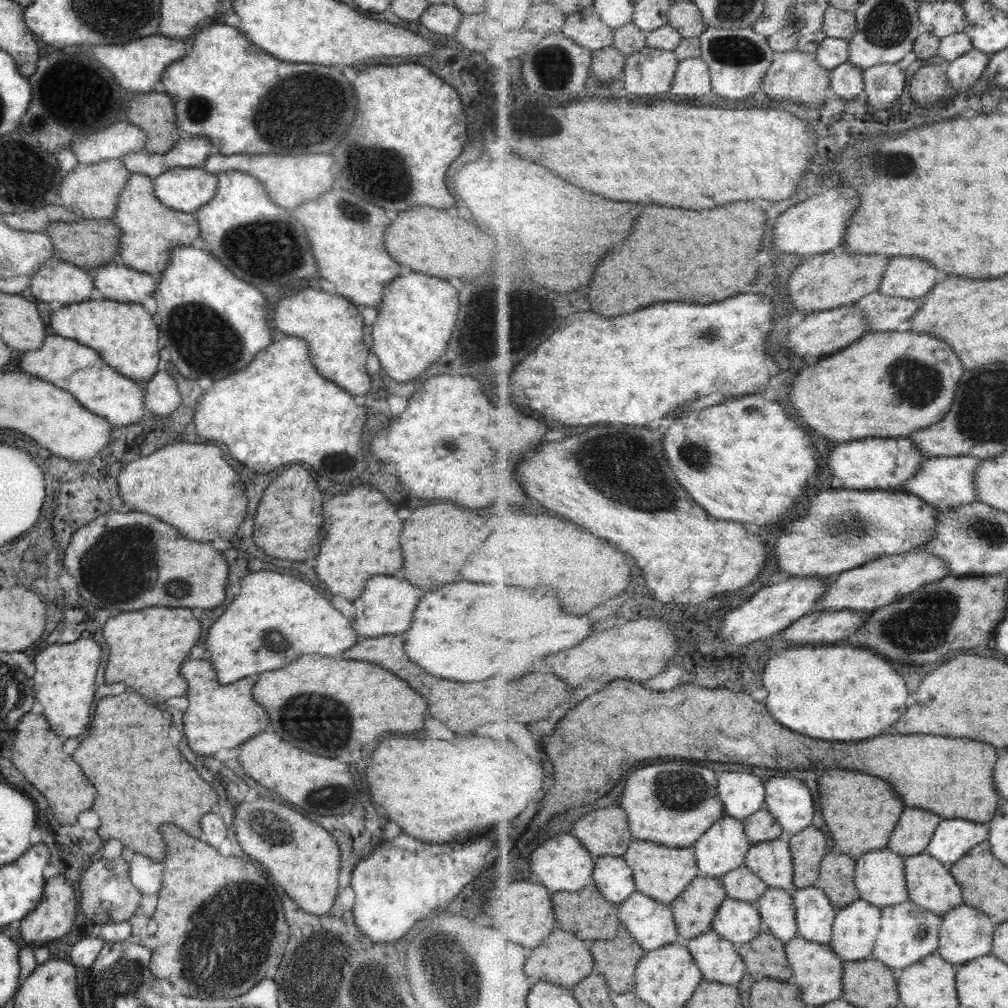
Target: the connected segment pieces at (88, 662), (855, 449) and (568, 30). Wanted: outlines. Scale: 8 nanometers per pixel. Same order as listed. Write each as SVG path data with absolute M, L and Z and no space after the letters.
M81 638L71 644L53 644L39 652L33 660L37 668L33 676L33 692L35 698L43 706L43 714L55 734L63 734L67 738L79 736L89 724L89 708L93 702L95 690L95 672L99 668L101 650L91 638Z
M910 437L901 439L890 438L865 438L865 440L855 440L855 442L843 442L839 444L833 454L831 454L831 470L837 478L841 478L845 482L847 488L853 488L853 490L874 490L878 488L881 490L892 491L894 489L900 489L904 491L906 484L918 473L922 462L927 458L922 450L915 446L911 442Z
M594 6L567 15L562 30L567 38L572 38L581 46L592 51L612 46L615 40L614 31L603 22Z

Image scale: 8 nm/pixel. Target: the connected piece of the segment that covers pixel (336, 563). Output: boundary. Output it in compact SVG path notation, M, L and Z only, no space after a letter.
M351 488L347 494L333 496L327 504L323 504L323 518L325 536L321 542L321 552L317 554L315 572L319 580L327 584L331 594L341 594L347 600L355 600L359 598L365 580L373 574L393 576L401 570L403 558L399 550L399 532L403 522L395 514L395 508L377 490Z

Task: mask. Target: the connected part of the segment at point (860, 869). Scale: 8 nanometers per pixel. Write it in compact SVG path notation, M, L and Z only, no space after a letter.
M887 847L856 859L855 883L861 899L878 907L909 901L905 861L904 856Z

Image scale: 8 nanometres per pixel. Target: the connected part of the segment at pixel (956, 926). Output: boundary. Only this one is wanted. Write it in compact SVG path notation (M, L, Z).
M967 904L958 906L943 915L944 924L940 930L940 948L936 954L960 967L967 961L991 954L998 924L984 911Z

